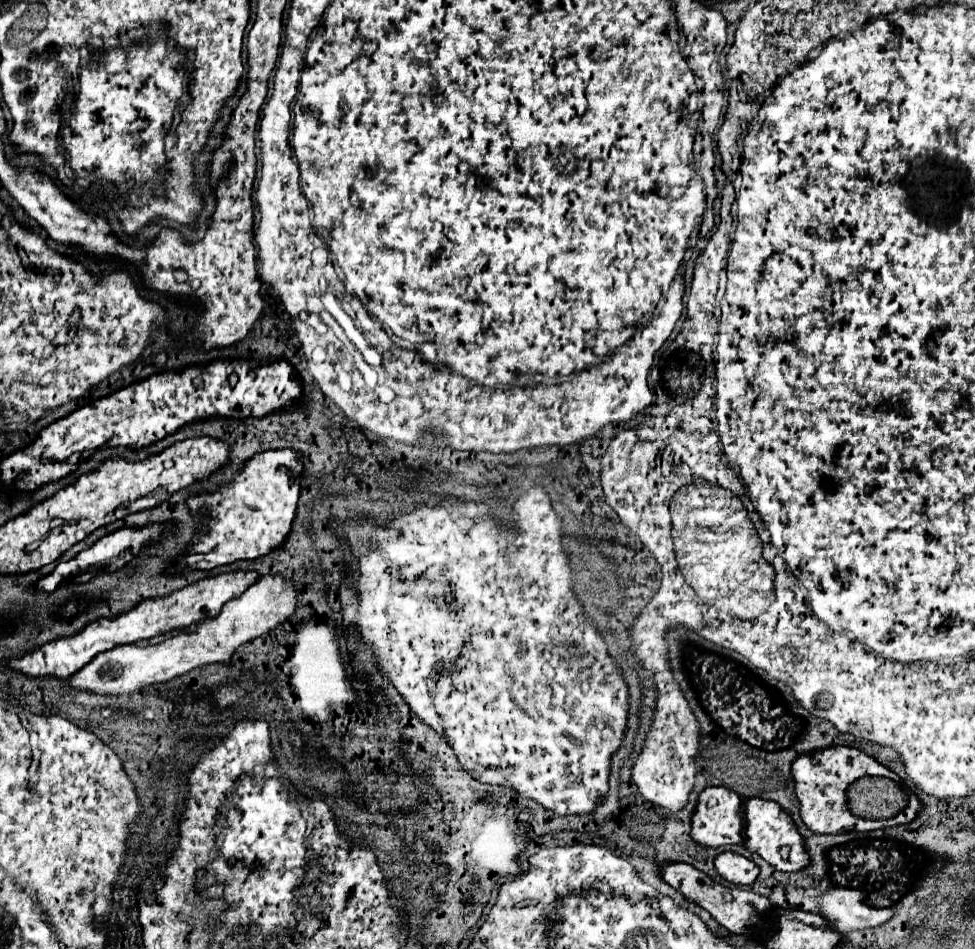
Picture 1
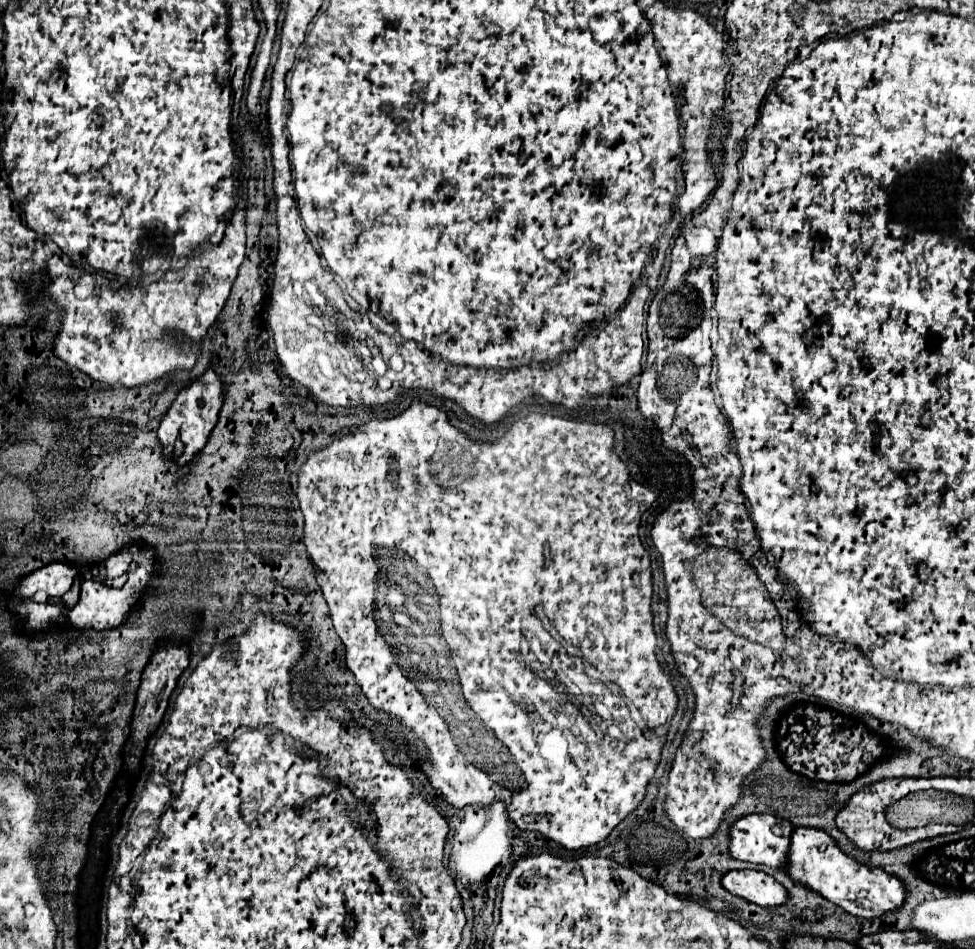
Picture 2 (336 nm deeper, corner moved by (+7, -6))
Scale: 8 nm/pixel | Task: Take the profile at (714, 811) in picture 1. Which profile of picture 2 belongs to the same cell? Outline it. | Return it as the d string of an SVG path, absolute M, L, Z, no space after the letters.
M749 814L733 824L729 852L733 858L743 860L743 862L753 862L753 864L763 864L763 866L785 870L793 828L795 826L791 822L773 814Z

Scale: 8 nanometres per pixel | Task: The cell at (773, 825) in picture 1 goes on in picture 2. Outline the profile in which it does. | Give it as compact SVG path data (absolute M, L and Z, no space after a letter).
M795 828L791 836L787 874L795 882L807 884L815 892L821 892L827 900L857 918L869 920L879 918L887 912L897 912L907 898L907 888L897 876L881 868L859 864L851 856L843 854L837 842L825 830L819 828Z

